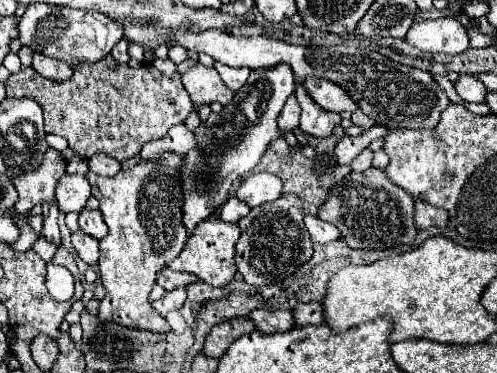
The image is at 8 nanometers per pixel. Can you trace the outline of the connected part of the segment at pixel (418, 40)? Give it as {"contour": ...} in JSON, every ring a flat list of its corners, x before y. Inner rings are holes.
{"contour":[[442,17,434,21,414,23,406,35,406,41,420,51,428,53,464,53,470,47,468,31,454,17]]}

